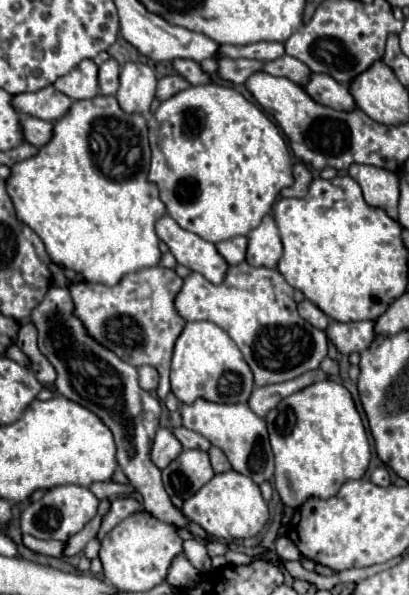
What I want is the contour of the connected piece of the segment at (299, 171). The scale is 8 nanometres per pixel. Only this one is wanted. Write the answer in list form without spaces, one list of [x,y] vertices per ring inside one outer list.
[[[304,163],[294,165],[294,185],[282,191],[282,197],[304,197],[312,183],[312,173]]]

